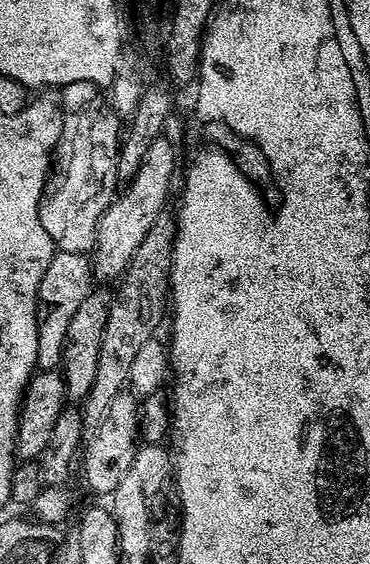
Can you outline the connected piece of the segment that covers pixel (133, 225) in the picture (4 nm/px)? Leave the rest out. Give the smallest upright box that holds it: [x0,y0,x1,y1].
[91,134,177,281]

